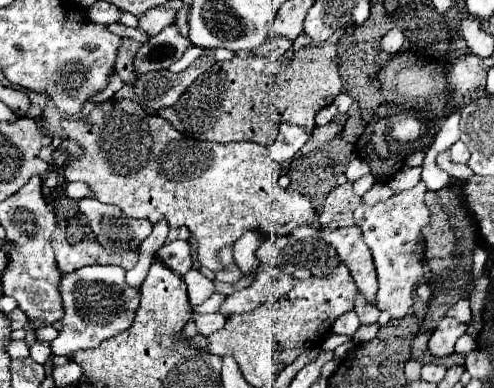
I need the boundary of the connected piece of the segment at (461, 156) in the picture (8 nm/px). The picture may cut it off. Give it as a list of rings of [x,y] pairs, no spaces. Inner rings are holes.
[[[462,141],[454,143],[450,147],[450,153],[452,153],[452,161],[454,163],[468,163],[468,159],[470,159],[470,151],[468,151],[468,147]]]

